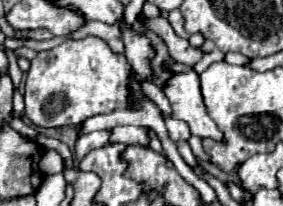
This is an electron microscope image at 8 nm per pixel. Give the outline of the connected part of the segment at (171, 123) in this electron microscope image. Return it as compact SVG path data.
M164 117L164 123L166 123L166 129L168 129L168 135L170 139L172 137L180 137L180 139L188 139L190 137L190 129L184 121L176 121L174 117Z

